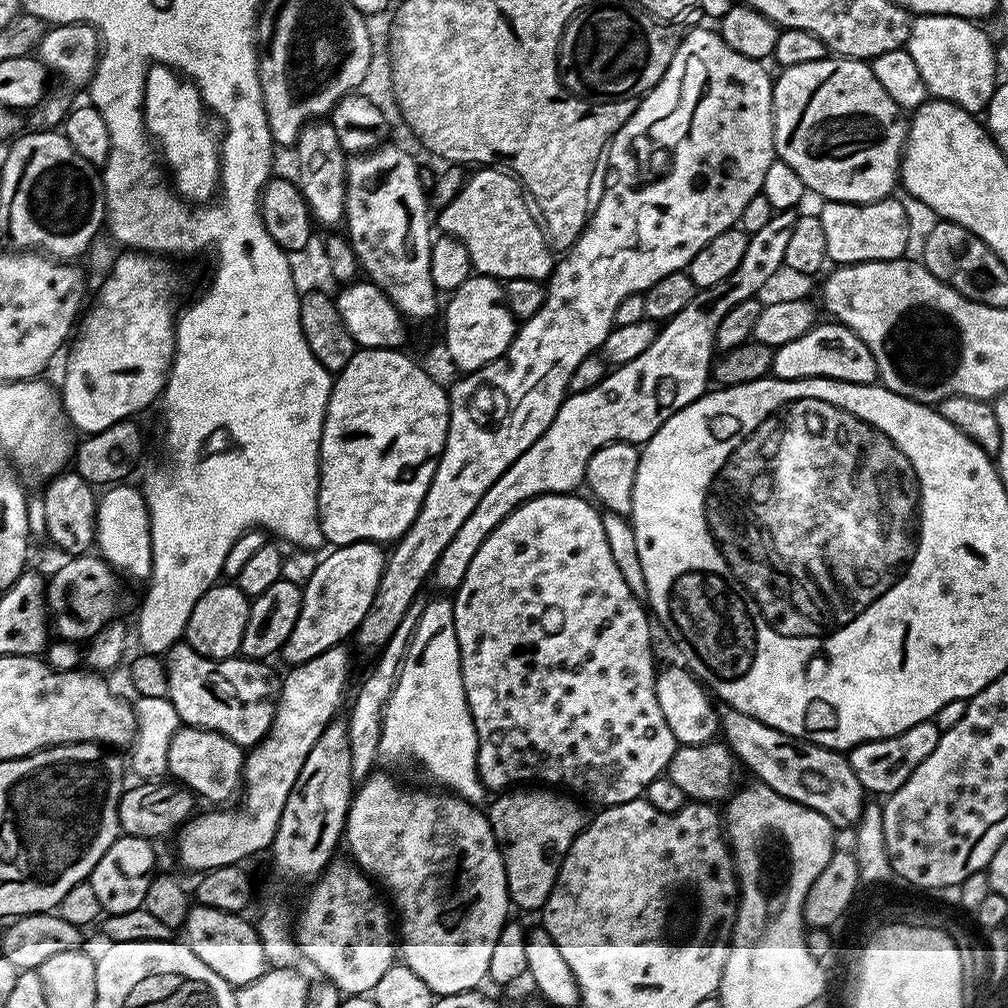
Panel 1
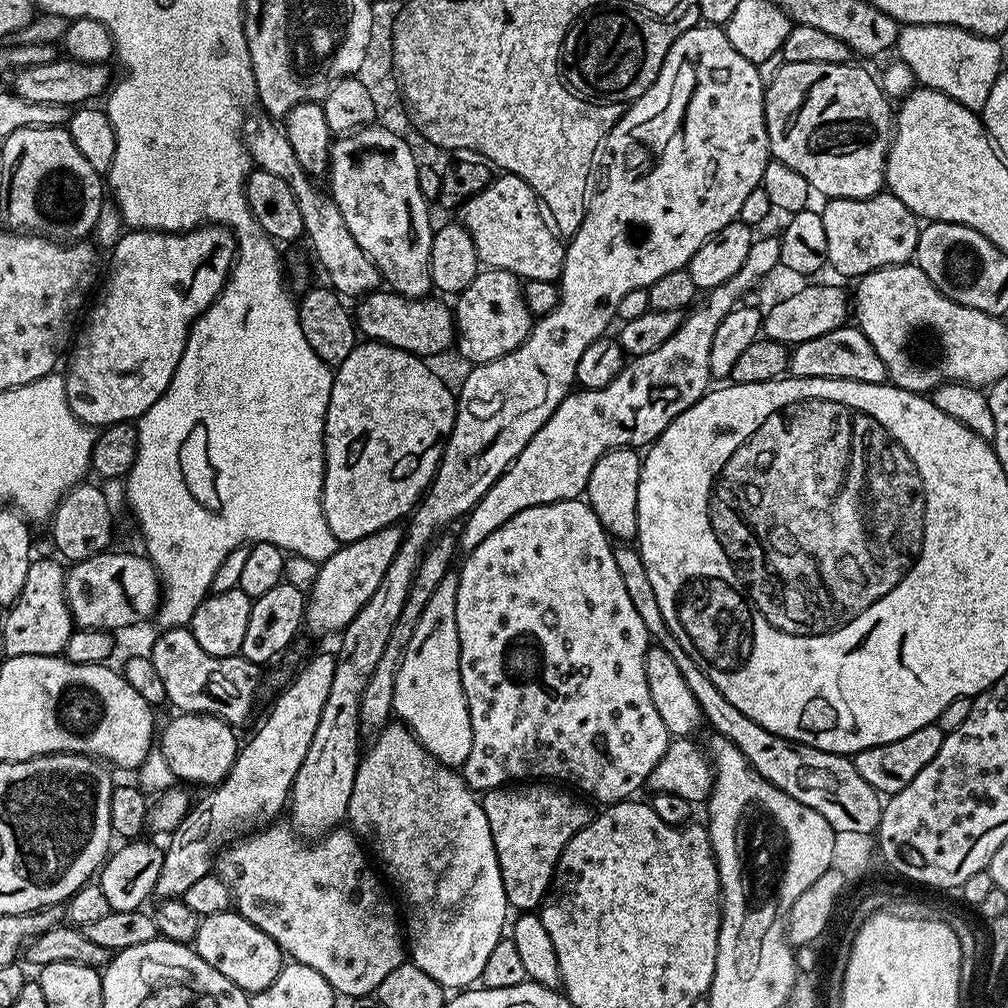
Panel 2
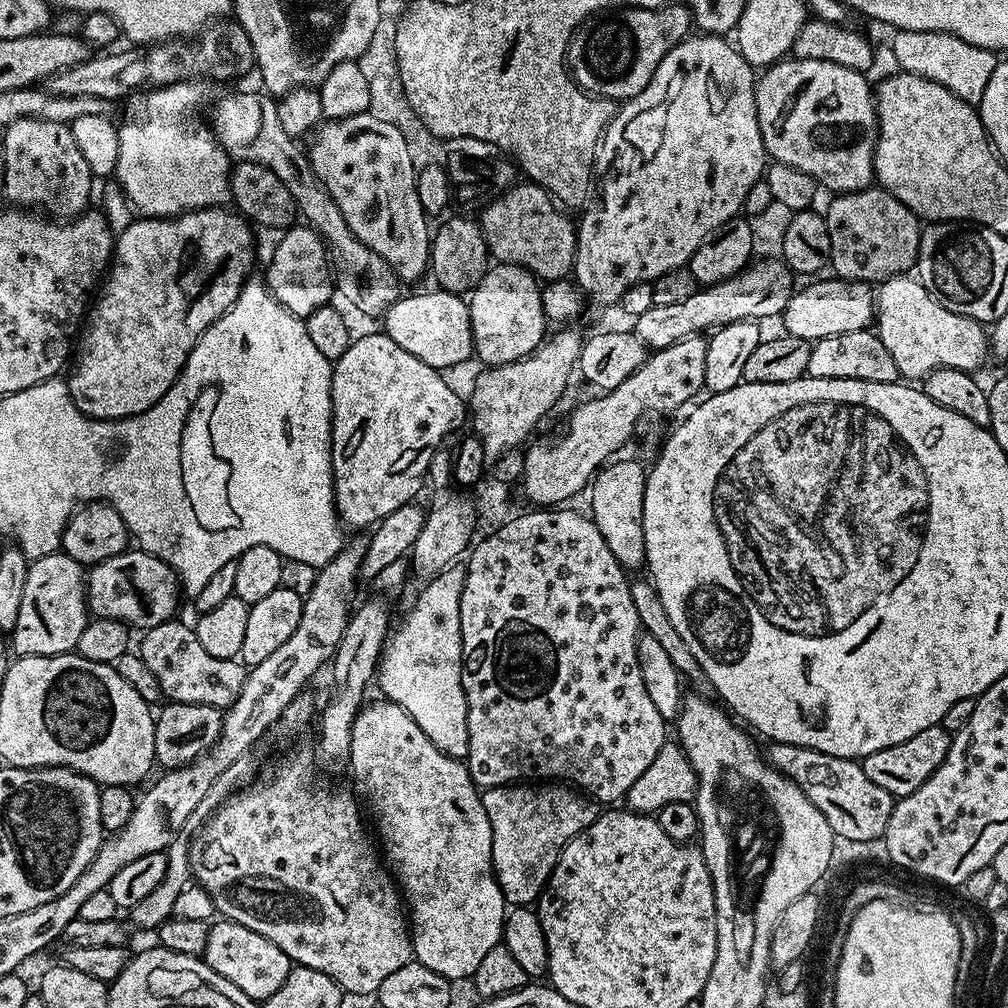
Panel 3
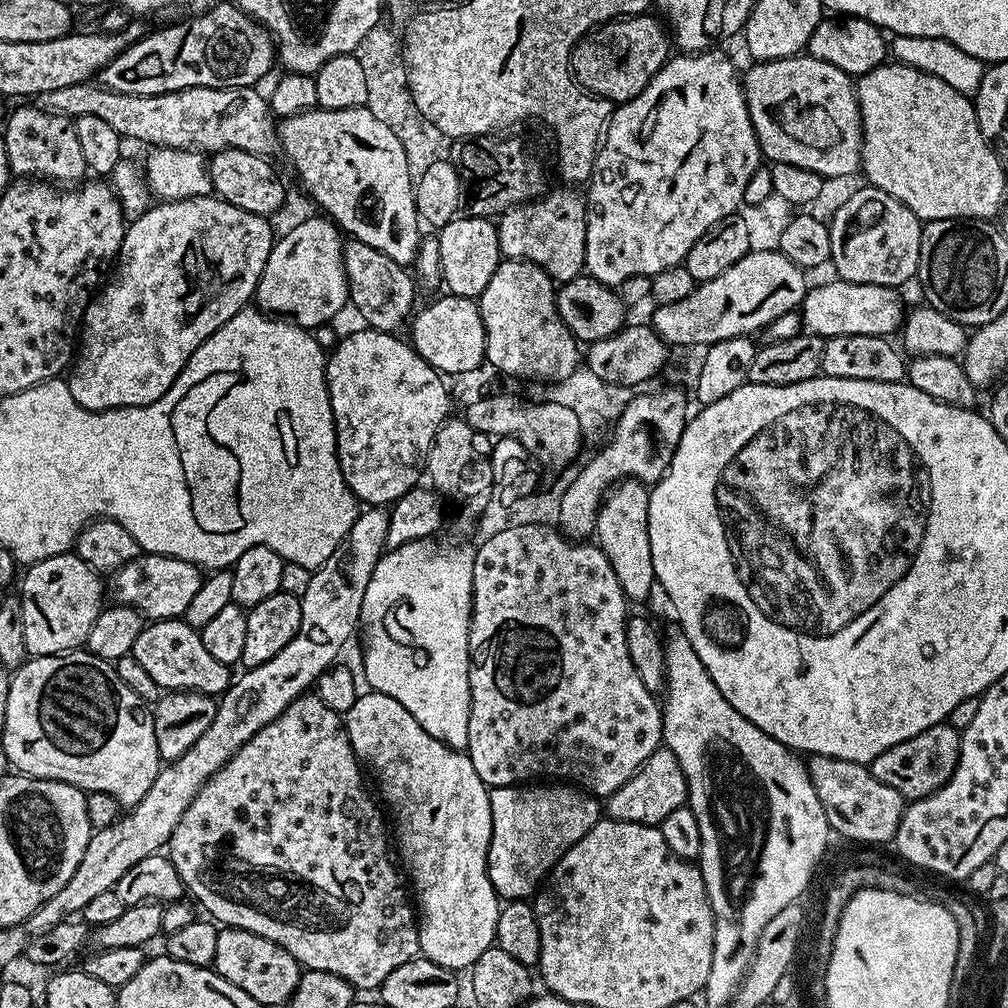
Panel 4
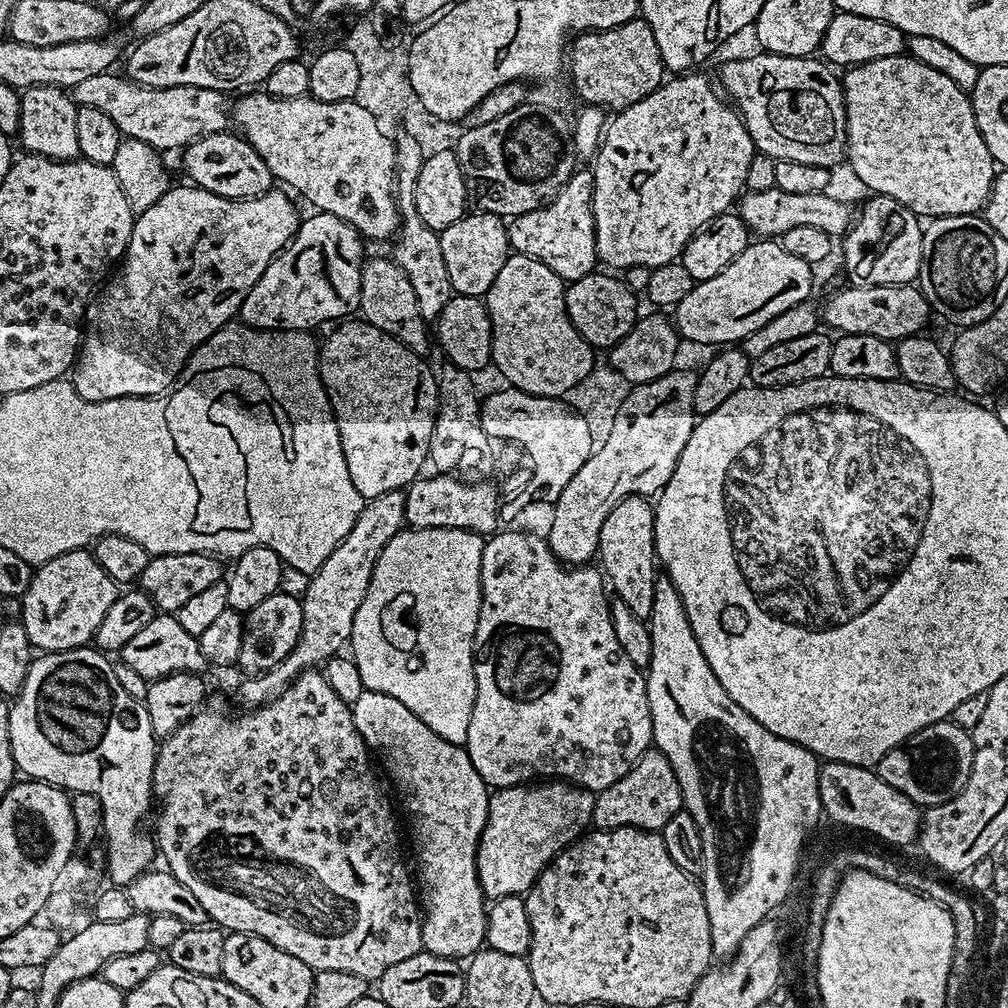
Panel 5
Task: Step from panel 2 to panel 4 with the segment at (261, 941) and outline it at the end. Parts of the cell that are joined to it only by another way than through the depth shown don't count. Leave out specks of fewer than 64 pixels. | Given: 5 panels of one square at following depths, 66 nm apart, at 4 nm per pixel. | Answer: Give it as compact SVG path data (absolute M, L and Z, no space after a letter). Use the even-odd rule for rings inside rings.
M224 926L218 931L218 946L214 949L214 971L222 978L229 980L234 986L246 990L246 994L250 994L250 998L254 998L260 1005L280 1004L280 1006L284 1006L287 1005L298 986L302 966L286 950L282 950L282 946L253 932Z

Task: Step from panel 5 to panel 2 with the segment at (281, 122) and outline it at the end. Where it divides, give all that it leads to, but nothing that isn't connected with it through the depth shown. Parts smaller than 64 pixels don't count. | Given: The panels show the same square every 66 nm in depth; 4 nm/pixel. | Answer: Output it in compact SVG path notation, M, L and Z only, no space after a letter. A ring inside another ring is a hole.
M379 126L360 128L333 139L328 154L326 181L332 189L330 195L338 206L354 242L362 246L365 254L376 264L380 279L391 291L409 300L427 297L433 291L432 275L428 269L434 223L428 217L429 201L418 190L418 162L410 154L410 146L398 134Z

